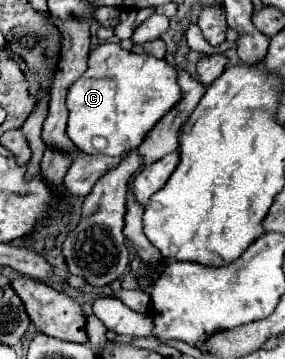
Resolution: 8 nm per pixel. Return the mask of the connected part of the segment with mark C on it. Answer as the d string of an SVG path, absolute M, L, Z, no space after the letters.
M105 43L91 51L89 71L85 71L69 89L67 135L83 153L117 157L137 149L151 127L155 127L181 97L177 69L165 59L137 55L119 45Z

